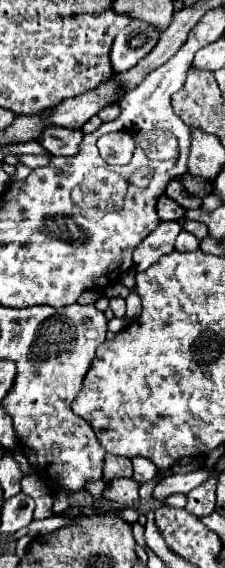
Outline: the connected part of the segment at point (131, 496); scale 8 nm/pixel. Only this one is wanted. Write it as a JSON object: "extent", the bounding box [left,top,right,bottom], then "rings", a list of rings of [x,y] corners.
{"extent":[103,478,139,504],"rings":[[[119,478],[107,484],[103,498],[117,504],[139,504],[139,484],[133,478]]]}

